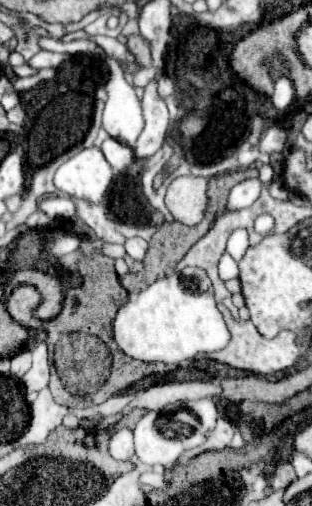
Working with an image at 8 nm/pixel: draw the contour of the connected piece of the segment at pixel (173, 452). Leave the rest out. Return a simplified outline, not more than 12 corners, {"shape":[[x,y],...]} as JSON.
{"shape":[[147,412],[135,426],[137,458],[173,466],[183,454],[179,438],[157,428]]}

